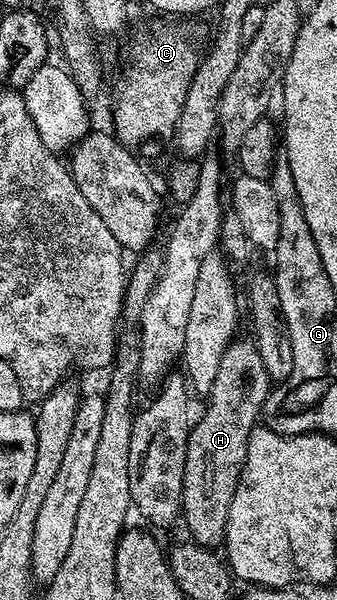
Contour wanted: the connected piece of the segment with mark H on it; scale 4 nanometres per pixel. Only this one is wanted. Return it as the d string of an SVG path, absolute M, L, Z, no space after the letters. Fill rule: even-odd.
M249 336L241 337L234 337L223 352L223 360L219 360L219 369L215 372L215 384L207 396L209 411L192 423L187 436L181 493L183 523L192 541L210 548L224 543L227 516L247 456L249 437L262 421L263 407L271 389L271 379L267 368L263 368L256 341Z

